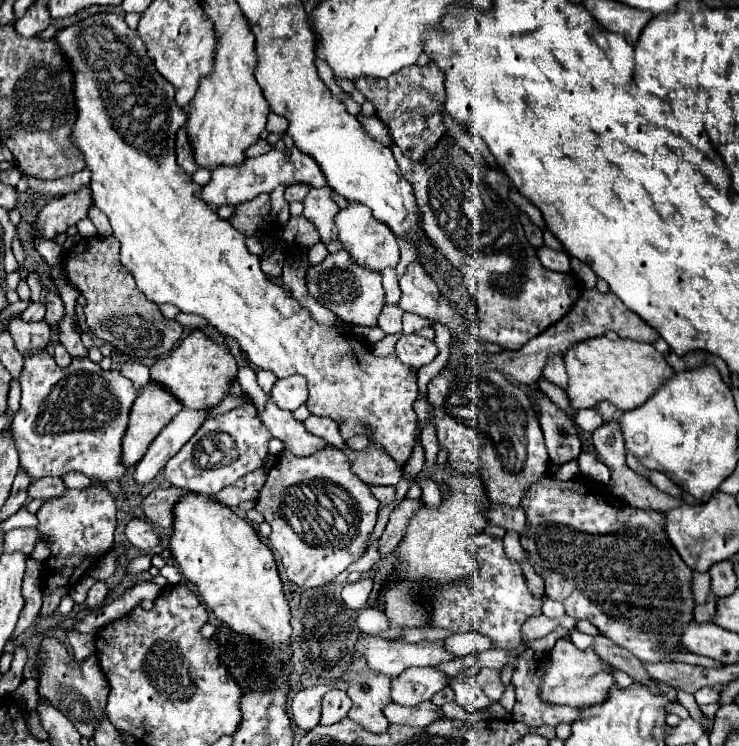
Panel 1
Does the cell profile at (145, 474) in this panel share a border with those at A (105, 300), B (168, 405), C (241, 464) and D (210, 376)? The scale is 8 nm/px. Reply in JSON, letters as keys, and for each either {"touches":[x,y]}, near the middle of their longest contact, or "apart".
{"A":"apart","B":{"touches":[157,435]},"C":{"touches":[185,443]},"D":{"touches":[195,408]}}

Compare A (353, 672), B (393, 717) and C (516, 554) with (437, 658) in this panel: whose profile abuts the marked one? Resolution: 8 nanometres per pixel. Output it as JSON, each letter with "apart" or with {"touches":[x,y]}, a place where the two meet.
{"A":{"touches":[373,669]},"B":"apart","C":"apart"}

